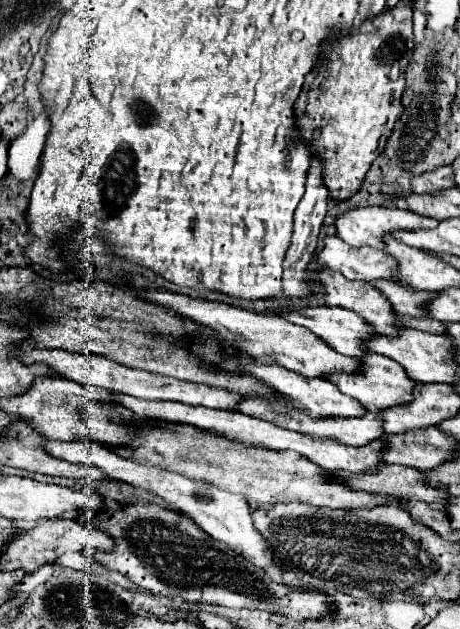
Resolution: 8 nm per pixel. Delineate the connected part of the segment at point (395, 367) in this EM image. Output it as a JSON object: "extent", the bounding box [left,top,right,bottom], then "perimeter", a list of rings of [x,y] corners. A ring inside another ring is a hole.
{"extent":[329,352,417,414],"perimeter":[[[369,352],[363,358],[363,368],[359,374],[333,374],[333,376],[329,376],[329,380],[343,394],[349,394],[351,398],[359,400],[367,408],[367,412],[373,412],[373,414],[387,410],[387,408],[409,404],[413,400],[413,388],[417,386],[417,382],[411,380],[407,376],[407,372],[395,360],[381,356],[381,354],[375,354],[375,352]]]}

